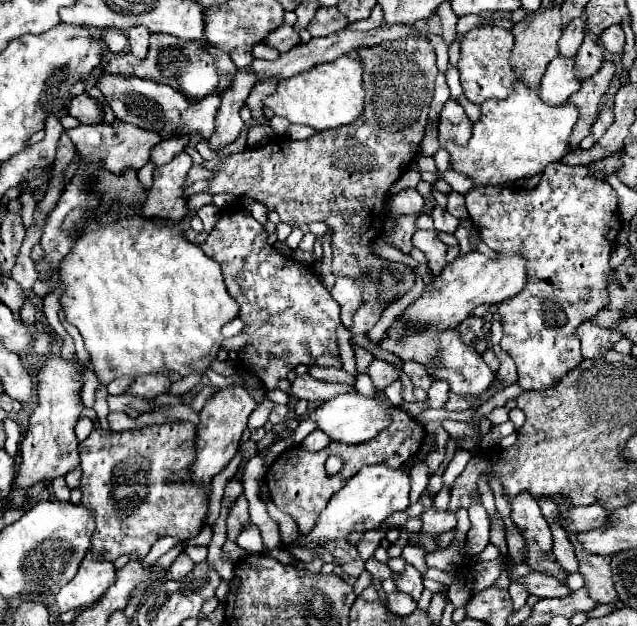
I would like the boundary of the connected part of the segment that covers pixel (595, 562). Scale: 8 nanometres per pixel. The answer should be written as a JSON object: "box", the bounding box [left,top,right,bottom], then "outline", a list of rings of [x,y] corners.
{"box":[569,533,619,605],"outline":[[[569,533],[571,543],[577,549],[577,557],[579,557],[579,573],[585,581],[585,589],[589,591],[591,599],[597,599],[597,603],[605,603],[605,605],[615,605],[619,601],[617,591],[613,589],[613,581],[611,581],[611,557],[603,557],[603,555],[591,555],[581,551],[577,535]]]}

